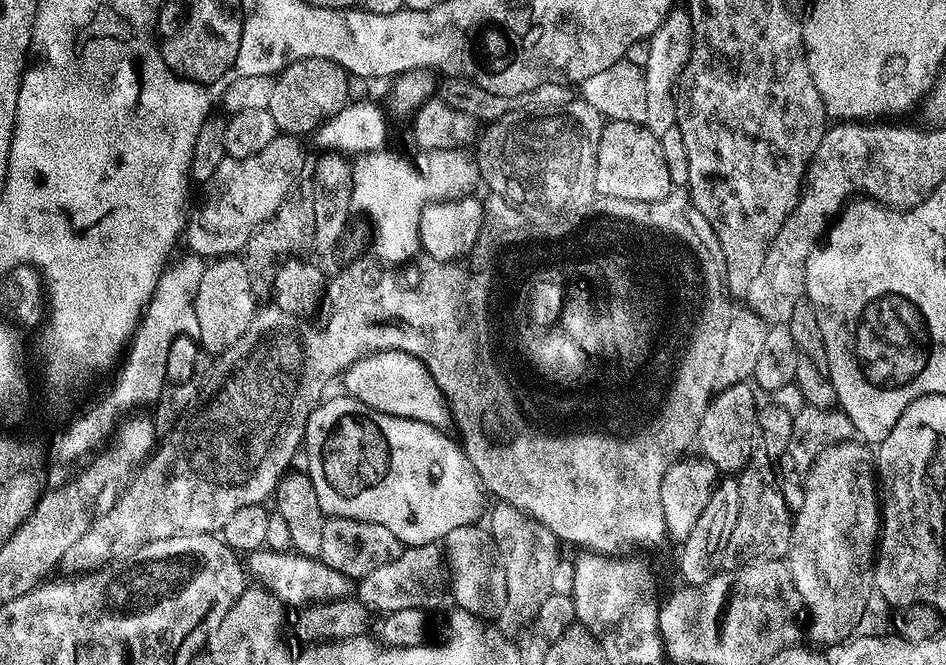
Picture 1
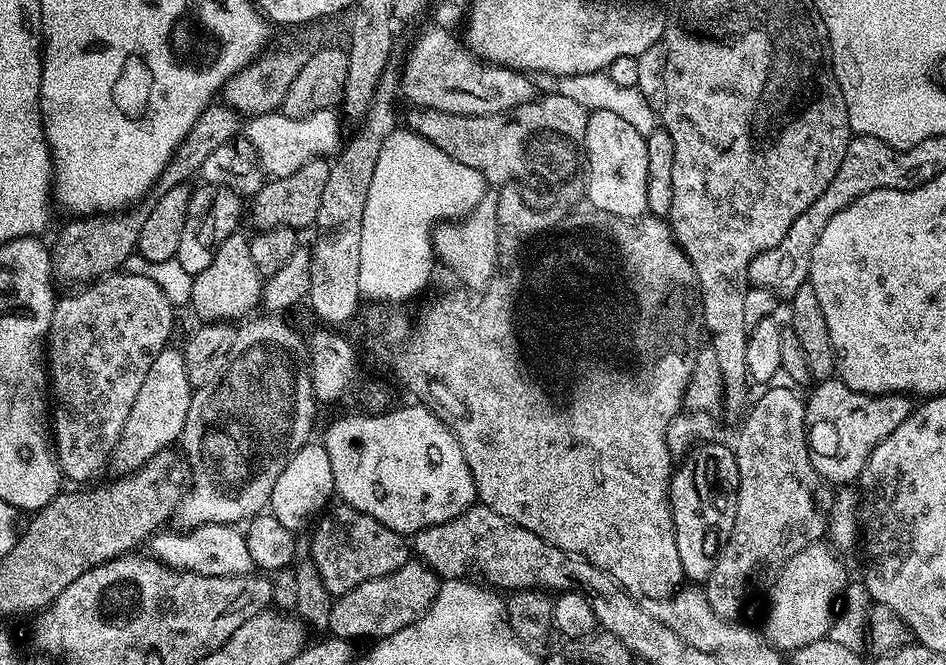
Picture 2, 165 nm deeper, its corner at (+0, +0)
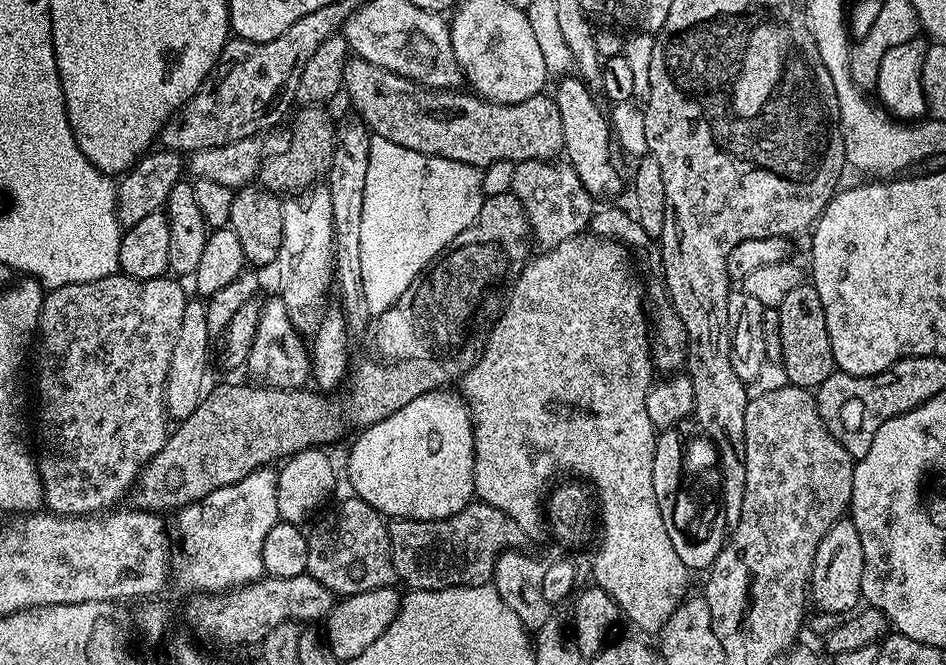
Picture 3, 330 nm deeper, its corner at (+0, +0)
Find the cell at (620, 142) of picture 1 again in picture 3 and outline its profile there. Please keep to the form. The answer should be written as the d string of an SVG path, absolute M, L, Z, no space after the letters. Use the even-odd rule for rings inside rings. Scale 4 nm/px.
M568 74L563 77L554 91L558 106L558 115L562 117L562 138L564 139L563 155L567 163L582 178L582 186L594 198L616 196L620 192L620 172L616 169L614 152L614 133L606 112L596 105L593 89L579 75Z

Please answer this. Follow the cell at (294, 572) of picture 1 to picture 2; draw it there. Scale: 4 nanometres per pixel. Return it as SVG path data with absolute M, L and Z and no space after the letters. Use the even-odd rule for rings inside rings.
M203 524L197 528L175 530L176 532L168 531L161 530L152 537L150 552L155 559L163 561L172 568L197 572L203 576L247 576L253 571L254 565L250 558L250 550L246 546L244 533L239 527L230 524Z

